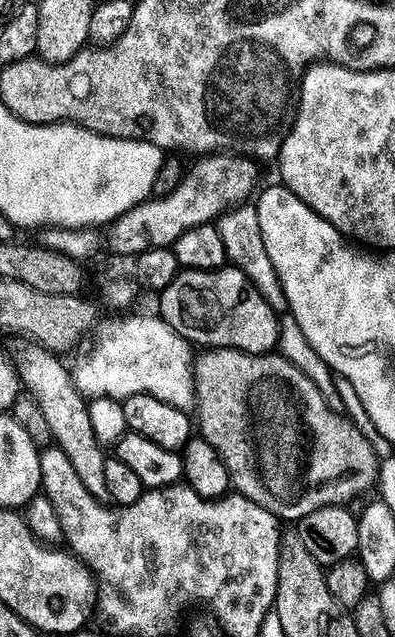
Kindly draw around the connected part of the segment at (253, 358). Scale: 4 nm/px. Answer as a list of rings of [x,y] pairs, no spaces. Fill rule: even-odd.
[[[209,349],[207,352],[195,359],[194,362],[194,377],[196,380],[196,397],[198,399],[198,406],[200,410],[200,422],[198,418],[198,426],[202,429],[202,436],[213,446],[216,451],[219,452],[222,460],[226,464],[228,469],[228,475],[232,477],[232,484],[235,493],[240,494],[244,491],[244,484],[238,484],[240,476],[246,478],[246,462],[250,462],[250,448],[248,446],[240,446],[242,442],[248,442],[248,436],[246,436],[246,416],[242,414],[244,410],[244,392],[260,378],[260,382],[264,380],[266,376],[266,382],[272,380],[272,384],[276,382],[276,362],[281,357],[279,353],[273,352],[270,354],[244,354],[240,350],[214,350]]]

